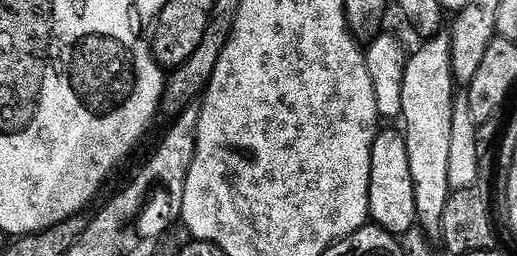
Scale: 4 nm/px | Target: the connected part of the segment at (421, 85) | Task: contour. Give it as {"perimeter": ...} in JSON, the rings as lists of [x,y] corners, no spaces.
{"perimeter":[[[440,32],[424,38],[415,51],[406,55],[401,76],[399,112],[405,152],[409,152],[409,176],[413,180],[413,204],[418,225],[428,236],[438,235],[441,212],[452,188],[447,176],[449,142],[452,135],[457,83],[451,72],[449,40]]]}

